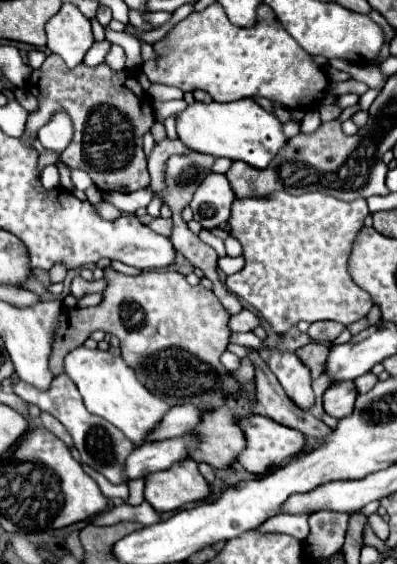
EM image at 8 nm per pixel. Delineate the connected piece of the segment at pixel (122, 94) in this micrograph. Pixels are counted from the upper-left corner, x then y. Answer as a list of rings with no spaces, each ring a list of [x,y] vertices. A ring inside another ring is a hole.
[[[51,53],[45,63],[31,73],[25,87],[37,97],[39,109],[27,119],[27,137],[23,139],[23,143],[31,145],[31,137],[37,135],[37,129],[47,125],[59,109],[65,109],[75,129],[71,143],[61,155],[61,161],[67,167],[89,173],[89,177],[101,191],[131,193],[149,187],[143,135],[151,129],[155,117],[151,99],[141,91],[139,81],[131,71],[115,73],[105,63],[95,69],[87,67],[85,63],[69,69],[59,55]],[[123,83],[137,85],[137,95]]]

